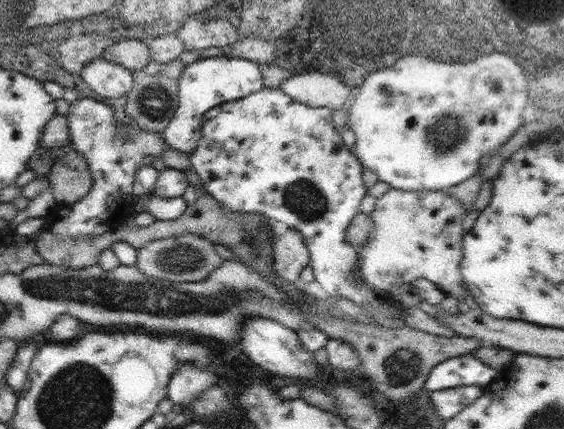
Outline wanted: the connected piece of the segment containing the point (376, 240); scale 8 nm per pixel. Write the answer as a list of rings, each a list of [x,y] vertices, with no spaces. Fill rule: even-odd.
[[[387,190],[375,200],[371,214],[371,236],[357,248],[357,264],[351,280],[369,286],[375,294],[387,294],[391,298],[393,286],[415,286],[417,280],[429,280],[441,288],[447,296],[465,302],[469,288],[461,276],[463,258],[463,218],[473,210],[473,204],[465,208],[447,190],[441,192],[403,192]]]

